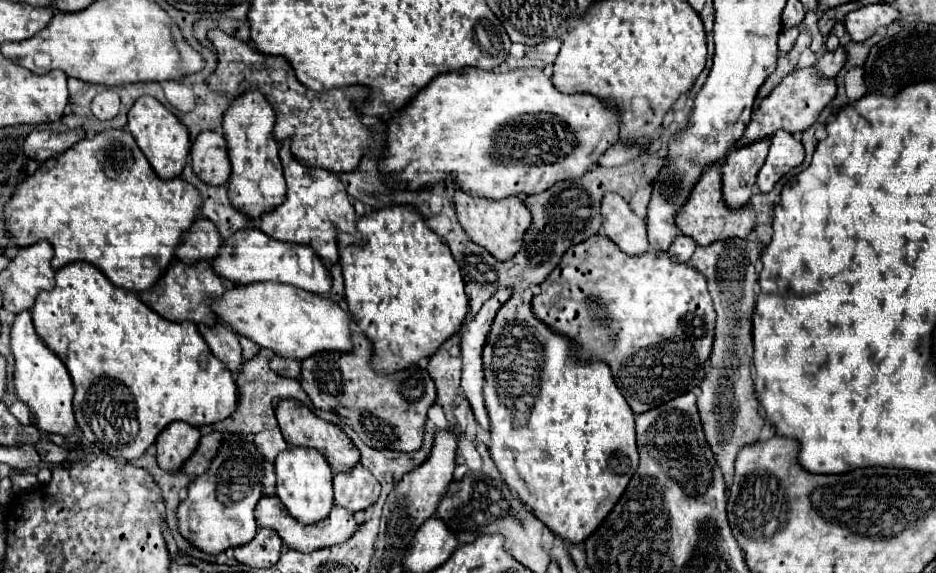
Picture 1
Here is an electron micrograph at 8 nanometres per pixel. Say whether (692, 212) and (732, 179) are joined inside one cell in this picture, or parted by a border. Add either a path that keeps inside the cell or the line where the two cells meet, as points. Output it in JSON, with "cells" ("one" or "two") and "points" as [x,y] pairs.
{"cells":"two","points":[[721,167],[722,190],[727,205],[729,205],[730,208],[738,209],[739,207],[742,207],[743,205],[746,205],[750,202]]}

